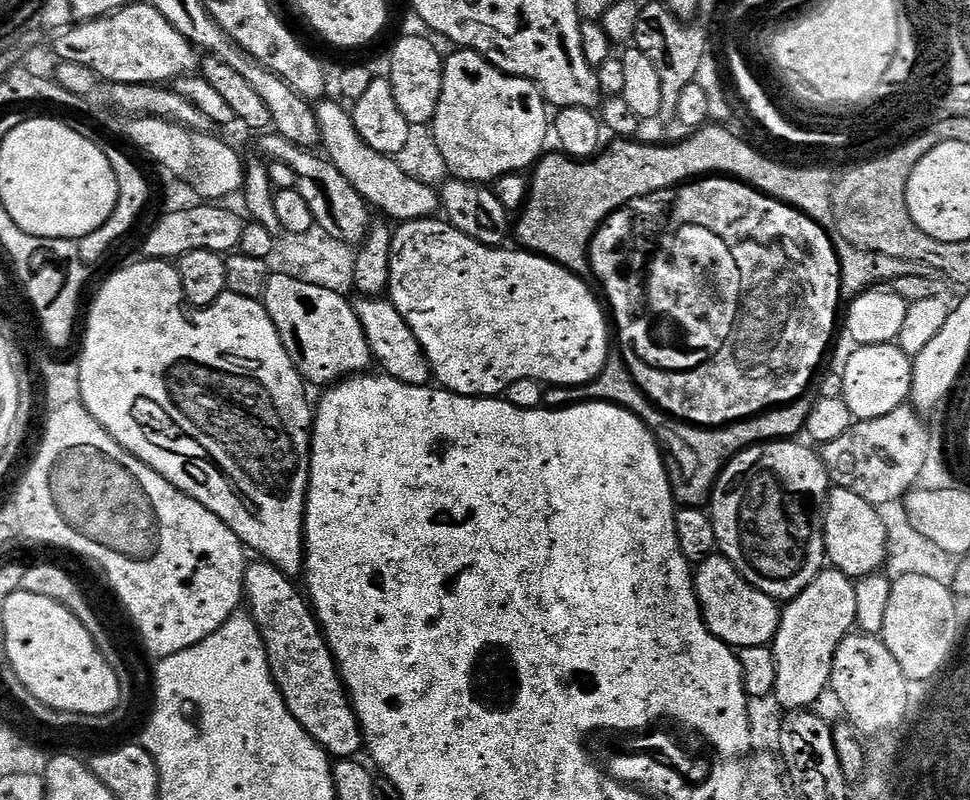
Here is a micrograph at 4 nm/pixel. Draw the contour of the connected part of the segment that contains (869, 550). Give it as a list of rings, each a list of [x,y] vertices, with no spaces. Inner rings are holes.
[[[833,487],[828,493],[826,507],[822,513],[824,522],[824,550],[826,560],[833,568],[845,572],[847,576],[859,578],[870,576],[885,567],[888,559],[889,525],[884,525],[880,517],[881,509],[858,498],[850,490]]]

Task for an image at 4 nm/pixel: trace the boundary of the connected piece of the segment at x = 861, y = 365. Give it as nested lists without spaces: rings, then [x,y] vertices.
[[[897,343],[861,345],[848,358],[842,374],[840,394],[849,406],[853,419],[869,420],[890,414],[891,410],[903,407],[912,393],[913,370],[911,357],[901,350]]]

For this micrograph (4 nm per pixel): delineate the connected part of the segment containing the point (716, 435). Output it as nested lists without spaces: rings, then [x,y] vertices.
[[[616,354],[609,359],[604,371],[587,387],[554,386],[545,391],[543,407],[553,410],[566,408],[577,402],[587,401],[591,397],[596,402],[607,402],[616,404],[619,408],[627,408],[648,425],[657,441],[667,451],[668,448],[672,451],[672,456],[680,467],[680,473],[677,476],[675,473],[674,476],[674,499],[677,505],[686,508],[704,508],[711,501],[712,489],[716,487],[720,473],[739,452],[769,440],[796,438],[804,432],[804,423],[807,422],[814,403],[813,397],[804,395],[808,394],[797,395],[800,397],[790,401],[789,404],[779,404],[776,398],[768,398],[772,400],[764,400],[753,408],[744,408],[741,412],[729,411],[725,421],[715,430],[709,430],[704,426],[677,420],[657,408],[636,385],[636,380],[632,376],[632,371],[628,369],[628,363],[624,361],[623,355]]]

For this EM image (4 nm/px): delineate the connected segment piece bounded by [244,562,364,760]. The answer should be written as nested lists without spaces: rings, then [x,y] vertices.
[[[267,562],[249,563],[244,570],[244,600],[247,611],[256,624],[257,630],[264,643],[264,649],[268,655],[268,665],[272,671],[272,680],[278,686],[290,714],[322,746],[329,757],[336,760],[350,760],[359,757],[364,748],[364,735],[360,729],[360,723],[356,720],[356,712],[352,709],[352,701],[348,698],[348,691],[344,689],[344,683],[340,681],[340,671],[336,668],[336,660],[328,643],[324,640],[324,633],[320,630],[320,623],[305,597],[296,593],[296,588],[291,579],[283,572]]]

